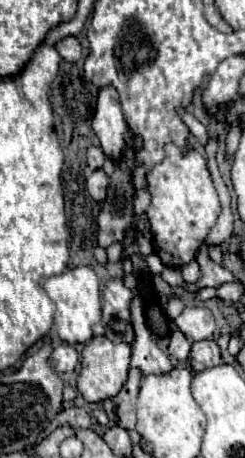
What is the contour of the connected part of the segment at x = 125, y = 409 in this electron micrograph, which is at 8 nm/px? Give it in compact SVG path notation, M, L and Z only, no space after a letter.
M130 369L126 385L112 399L114 407L116 407L116 415L118 415L118 425L128 429L128 431L134 429L134 425L136 425L136 399L138 399L138 391L140 391L140 371L138 369Z

